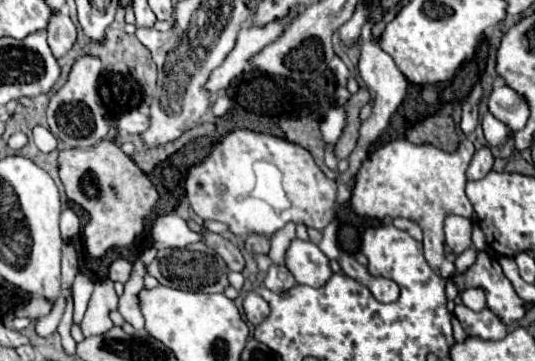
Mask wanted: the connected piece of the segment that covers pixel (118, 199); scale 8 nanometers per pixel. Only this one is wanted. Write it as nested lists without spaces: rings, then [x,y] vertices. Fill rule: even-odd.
[[[102,140],[90,148],[66,148],[58,156],[58,164],[60,180],[64,184],[68,198],[80,204],[90,214],[90,222],[84,228],[84,242],[88,254],[98,258],[114,246],[128,248],[134,242],[134,238],[142,232],[142,220],[152,212],[160,198],[148,176],[134,164],[132,158],[128,158],[122,152],[118,144],[110,140]],[[84,170],[94,174],[94,180],[98,184],[96,198],[88,198],[82,192],[80,180],[84,176]]]

